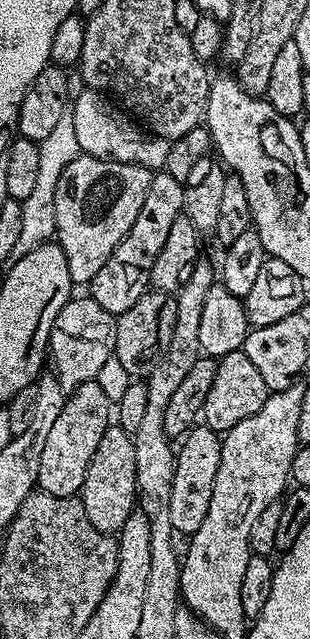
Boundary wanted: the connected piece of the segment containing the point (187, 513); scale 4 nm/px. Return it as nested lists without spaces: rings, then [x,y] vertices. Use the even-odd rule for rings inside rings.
[[[196,425],[182,436],[175,452],[175,472],[167,506],[172,532],[179,534],[180,531],[183,537],[190,537],[201,529],[201,521],[205,521],[205,513],[209,513],[213,481],[217,481],[217,465],[221,465],[222,444],[220,432],[206,425]]]

